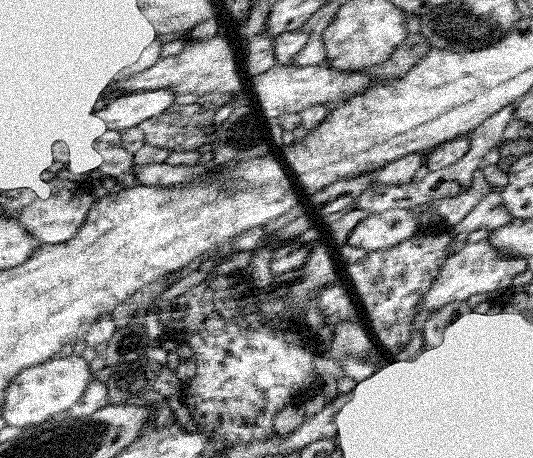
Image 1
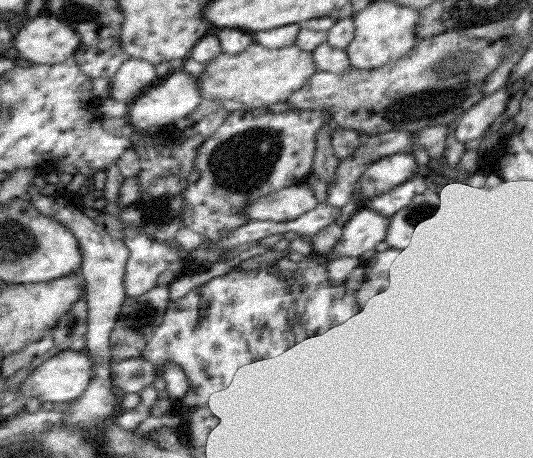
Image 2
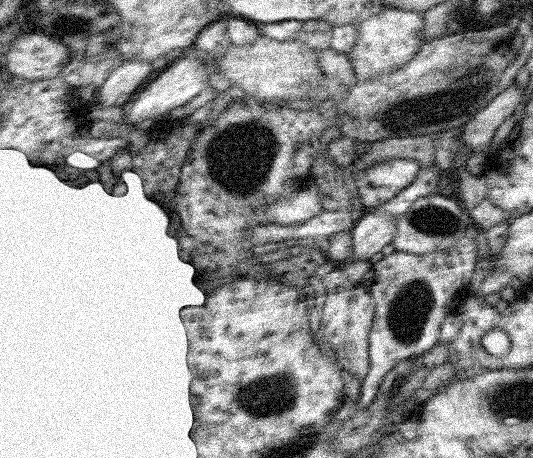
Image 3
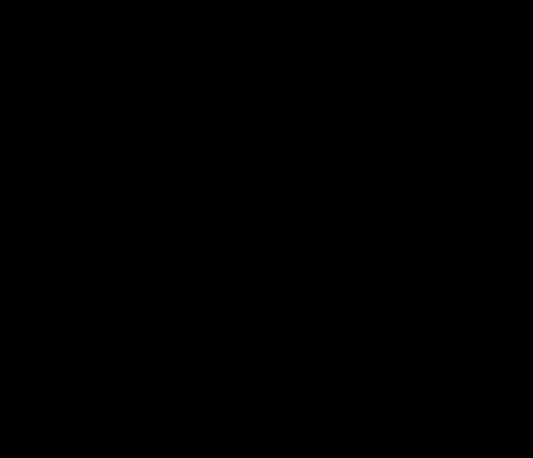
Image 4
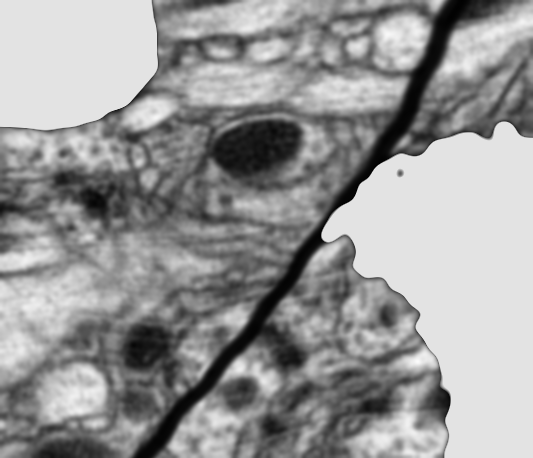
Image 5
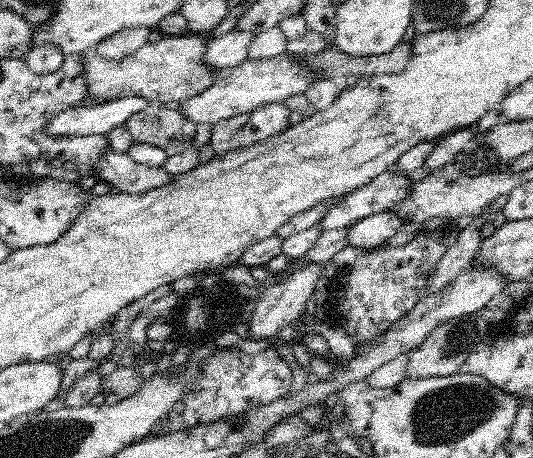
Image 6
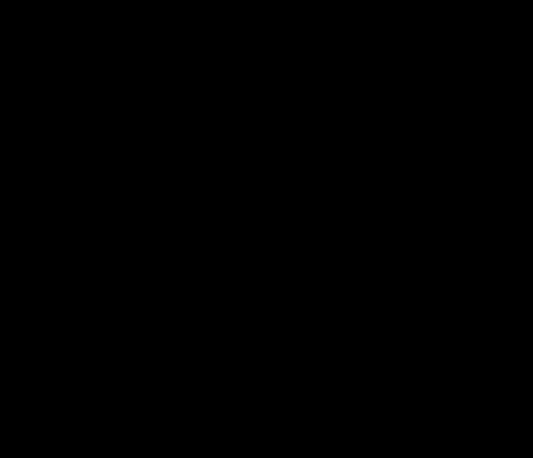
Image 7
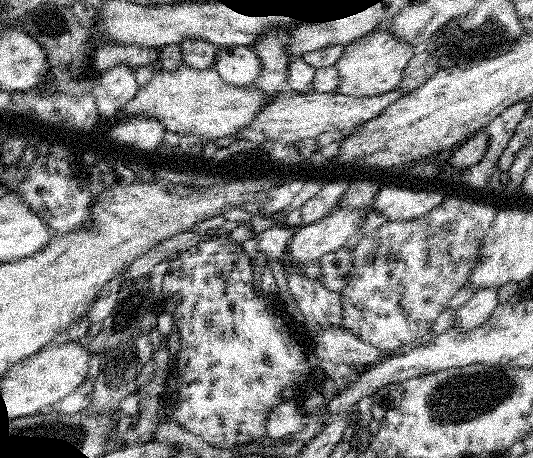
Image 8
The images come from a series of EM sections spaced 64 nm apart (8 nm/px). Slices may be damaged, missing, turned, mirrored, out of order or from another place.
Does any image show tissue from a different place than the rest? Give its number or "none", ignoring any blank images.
none

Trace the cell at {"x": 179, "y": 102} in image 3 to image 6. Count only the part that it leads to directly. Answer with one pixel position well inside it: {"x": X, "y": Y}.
{"x": 99, "y": 120}

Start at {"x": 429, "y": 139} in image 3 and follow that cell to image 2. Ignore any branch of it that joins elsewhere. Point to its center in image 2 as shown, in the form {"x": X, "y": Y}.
{"x": 347, "y": 177}

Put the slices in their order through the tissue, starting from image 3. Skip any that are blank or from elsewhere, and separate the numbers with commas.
3, 2, 5, 8, 1, 6

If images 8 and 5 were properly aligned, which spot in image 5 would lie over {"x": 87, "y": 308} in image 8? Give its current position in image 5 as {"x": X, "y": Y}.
{"x": 97, "y": 333}

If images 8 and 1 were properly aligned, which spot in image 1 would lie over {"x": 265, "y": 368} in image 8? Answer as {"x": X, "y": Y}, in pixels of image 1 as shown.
{"x": 273, "y": 380}

